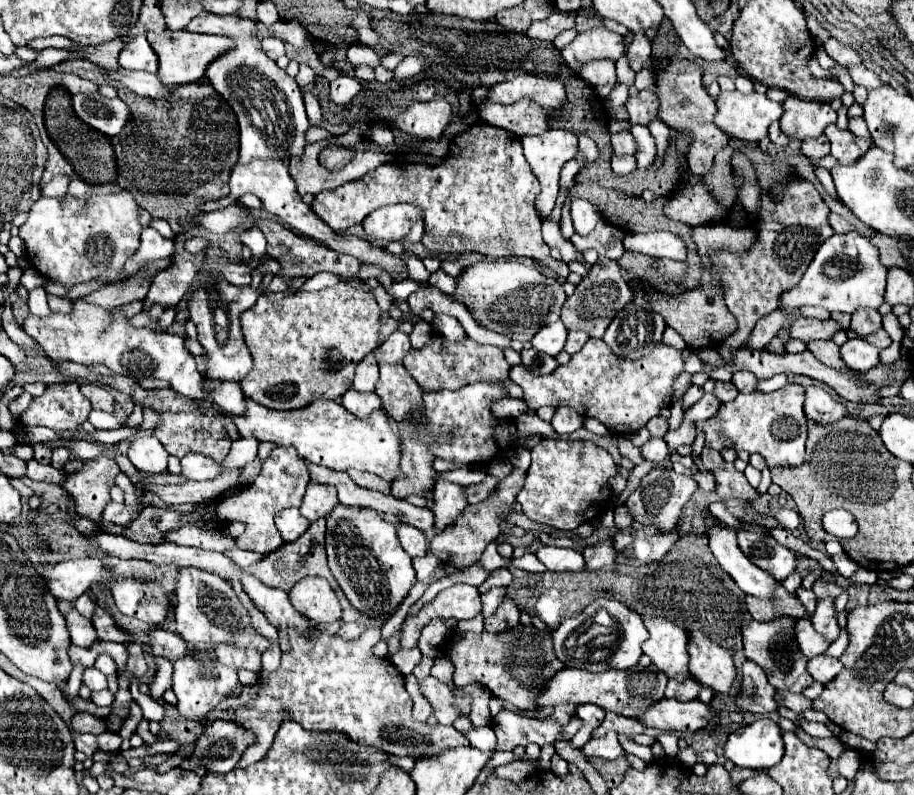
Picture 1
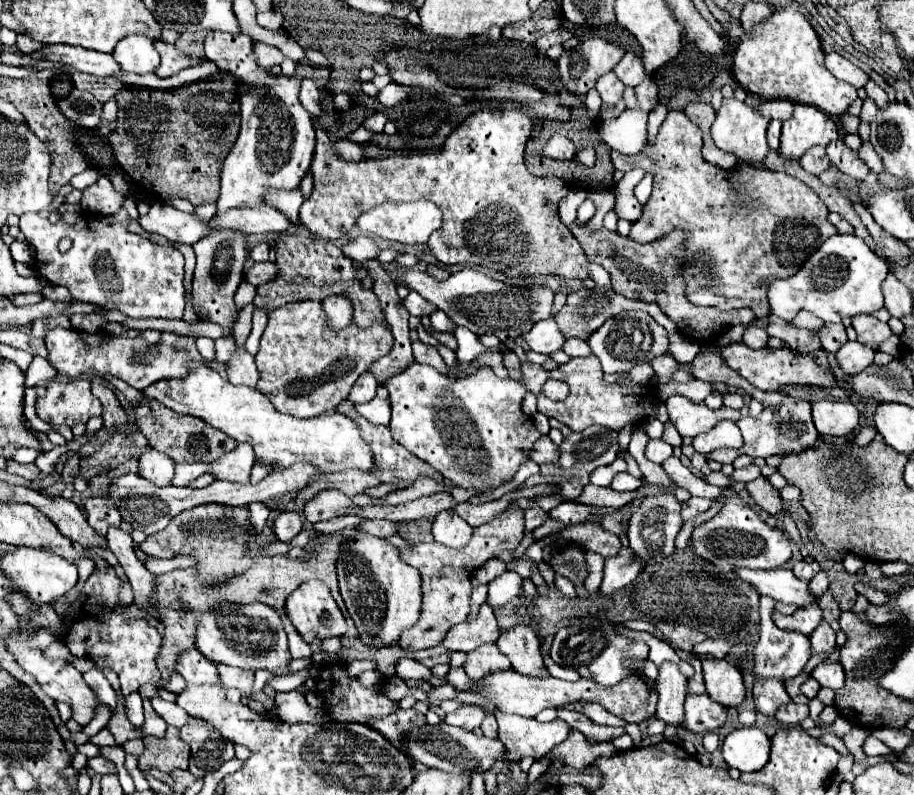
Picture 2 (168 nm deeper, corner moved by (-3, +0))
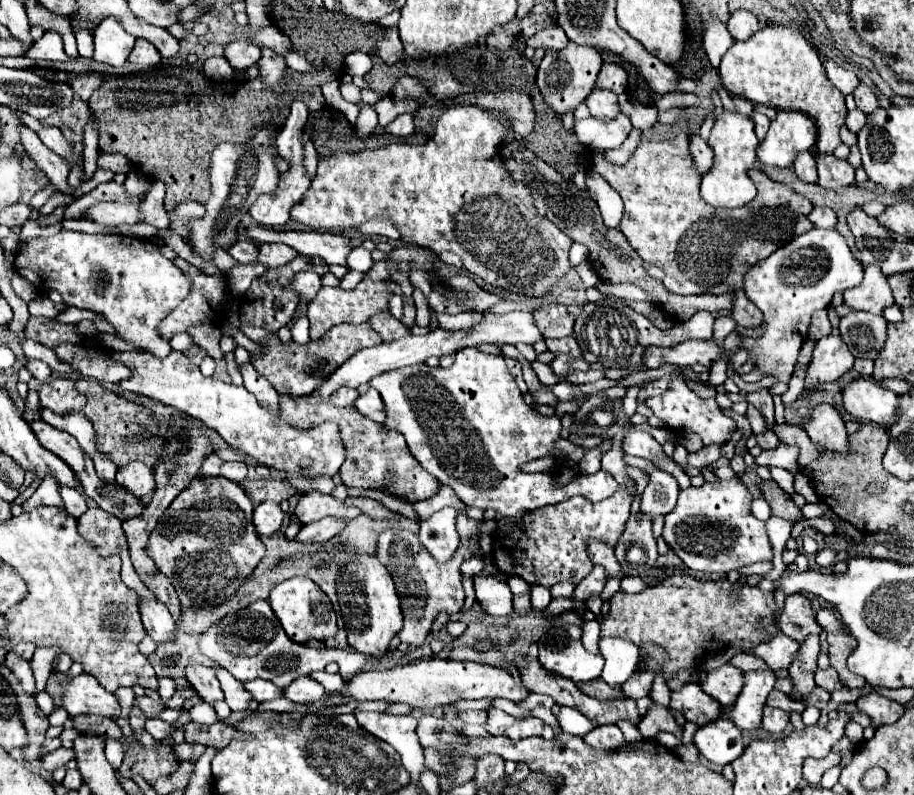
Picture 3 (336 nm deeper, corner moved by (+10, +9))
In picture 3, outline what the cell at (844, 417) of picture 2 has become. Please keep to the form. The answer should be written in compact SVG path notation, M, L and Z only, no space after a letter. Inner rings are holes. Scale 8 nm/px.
M827 403L815 405L809 423L803 427L811 437L811 441L819 447L819 451L835 451L835 453L849 451L849 435L845 423L833 405Z

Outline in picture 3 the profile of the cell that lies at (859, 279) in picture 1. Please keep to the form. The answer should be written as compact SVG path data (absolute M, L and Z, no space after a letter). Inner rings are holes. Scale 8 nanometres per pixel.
M813 227L811 231L791 239L791 243L787 243L787 247L781 247L779 251L773 251L767 259L755 263L755 267L751 267L745 275L743 291L763 313L763 323L761 323L763 335L753 337L747 333L741 333L741 347L747 349L749 361L753 361L753 365L757 369L761 369L763 375L773 377L773 379L783 381L783 383L789 383L791 373L793 373L793 365L795 365L797 355L799 355L799 349L801 349L805 335L809 331L813 311L829 307L835 291L845 291L845 289L857 287L861 283L861 279L863 279L863 265L853 257L849 245L845 243L843 235L839 235L837 229Z

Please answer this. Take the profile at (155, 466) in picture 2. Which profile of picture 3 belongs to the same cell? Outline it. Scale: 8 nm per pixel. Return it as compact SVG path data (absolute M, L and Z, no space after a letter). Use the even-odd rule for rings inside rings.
M139 461L129 463L127 467L121 467L117 471L117 485L121 485L125 491L129 491L131 495L143 499L147 495L151 495L155 491L155 479L153 479L153 471Z

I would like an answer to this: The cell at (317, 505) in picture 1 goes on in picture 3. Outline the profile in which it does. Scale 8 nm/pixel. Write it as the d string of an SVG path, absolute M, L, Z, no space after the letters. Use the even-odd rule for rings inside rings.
M313 491L313 493L299 497L299 503L297 503L293 513L303 525L307 525L307 523L319 521L323 517L337 517L337 519L343 519L343 521L351 521L361 511L355 509L355 507L343 505L343 501L333 499L331 495L323 495L323 493Z

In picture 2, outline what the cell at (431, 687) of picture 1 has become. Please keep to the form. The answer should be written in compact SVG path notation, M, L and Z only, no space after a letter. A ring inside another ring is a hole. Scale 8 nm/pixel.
M464 704L464 706L456 708L454 712L446 712L444 722L452 724L452 726L460 726L464 730L474 730L480 726L482 718L484 718L484 710L480 706Z

